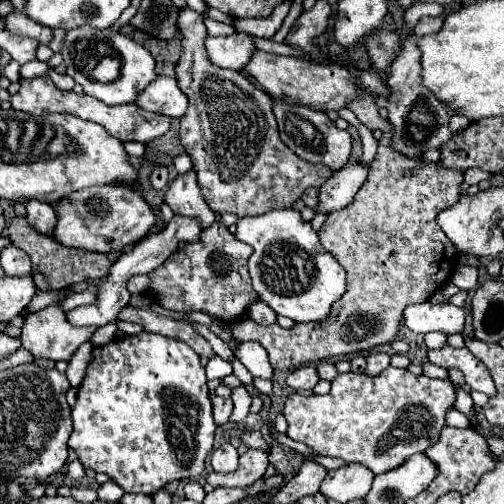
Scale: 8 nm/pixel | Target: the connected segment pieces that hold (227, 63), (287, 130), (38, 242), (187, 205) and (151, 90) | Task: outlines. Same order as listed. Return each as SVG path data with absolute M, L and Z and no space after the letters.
M239 32L231 36L219 36L219 38L207 36L205 50L207 50L209 60L215 66L229 68L229 70L241 70L251 58L255 48L253 48L253 38L245 32Z
M273 98L273 114L279 124L281 140L303 160L313 164L325 164L333 170L341 170L351 154L351 136L347 130L337 130L325 112L313 110L301 104L289 104L281 98Z
M11 218L9 226L7 226L7 234L9 240L25 250L31 256L33 262L33 278L39 290L59 290L59 288L67 288L73 284L79 284L83 280L99 280L109 276L109 268L111 262L105 254L97 254L97 252L87 252L87 250L79 250L79 248L67 248L59 242L55 242L51 236L43 236L37 230L33 230L33 226L29 226L27 218Z
M193 170L187 172L187 174L177 176L169 184L163 200L171 206L173 214L187 216L187 218L197 218L203 230L209 228L215 222L215 218L217 218L217 214L213 210L209 210L203 194L199 190L199 184L195 180L195 172Z
M157 76L139 96L137 96L137 106L141 110L165 114L169 118L181 118L187 110L187 98L179 90L175 78L165 78Z

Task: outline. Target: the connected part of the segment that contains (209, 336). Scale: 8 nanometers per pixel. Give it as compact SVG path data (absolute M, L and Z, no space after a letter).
M194 322L192 326L196 332L199 332L199 334L201 334L209 342L217 355L224 360L231 360L231 358L233 358L233 352L229 349L228 345L208 328L198 322Z

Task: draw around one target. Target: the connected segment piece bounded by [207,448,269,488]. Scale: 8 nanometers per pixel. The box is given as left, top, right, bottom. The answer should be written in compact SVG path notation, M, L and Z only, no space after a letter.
M249 448L243 456L239 456L239 468L231 474L207 474L207 482L213 486L227 486L227 488L247 488L255 480L259 480L267 466L269 466L269 454L265 450L253 450Z

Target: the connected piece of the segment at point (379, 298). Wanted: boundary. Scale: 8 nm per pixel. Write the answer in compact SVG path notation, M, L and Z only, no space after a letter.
M357 94L353 100L347 102L347 108L369 128L369 130L383 130L383 138L379 140L379 150L375 160L371 162L369 176L361 190L355 196L355 202L345 208L337 210L327 216L325 226L319 230L321 246L347 270L347 290L345 294L333 304L331 314L323 322L307 322L295 324L291 330L281 328L279 324L273 326L259 326L251 318L237 322L231 332L237 340L257 340L269 354L269 362L275 370L293 370L301 368L311 362L319 362L325 358L335 358L353 352L365 352L379 344L393 342L403 320L401 312L409 304L425 302L439 290L451 276L453 266L459 260L457 250L453 248L447 234L437 226L435 218L447 206L457 204L459 200L459 186L463 182L463 172L447 170L439 162L423 164L421 158L405 158L403 154L391 148L391 126L383 120L377 112L373 98L367 94Z

